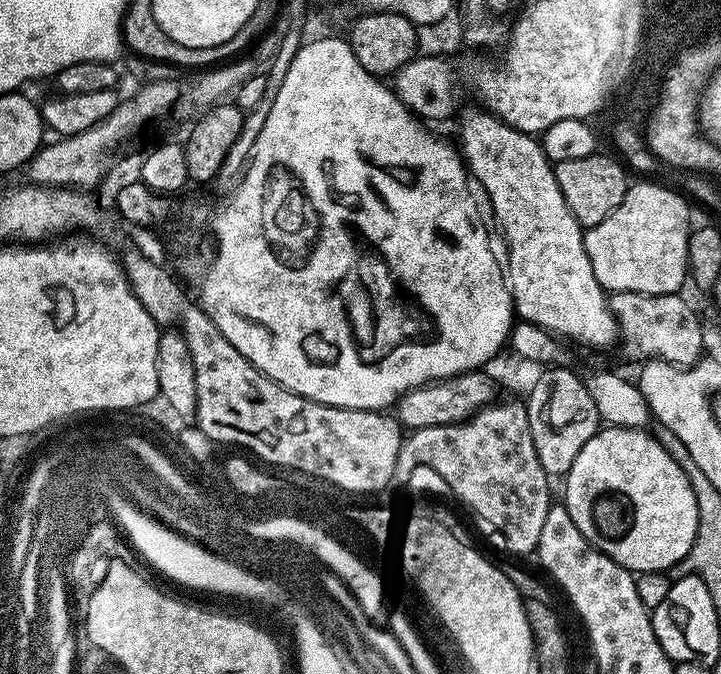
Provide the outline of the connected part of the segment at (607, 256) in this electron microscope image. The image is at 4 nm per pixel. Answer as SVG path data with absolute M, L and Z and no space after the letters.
M629 183L618 207L602 222L584 232L584 249L594 266L594 278L605 293L637 292L647 296L671 296L681 291L688 276L688 204L683 195L660 184Z

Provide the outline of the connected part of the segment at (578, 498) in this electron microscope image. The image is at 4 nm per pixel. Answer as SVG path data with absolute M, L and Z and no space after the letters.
M601 427L594 438L582 446L578 458L574 458L574 466L570 466L568 475L563 477L562 484L562 503L568 507L570 518L574 518L574 526L582 530L584 537L599 552L604 552L629 572L667 573L690 553L699 524L698 502L695 501L687 474L682 472L651 431Z

